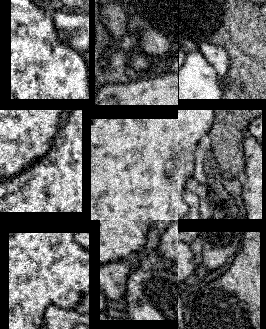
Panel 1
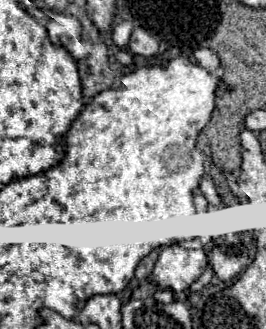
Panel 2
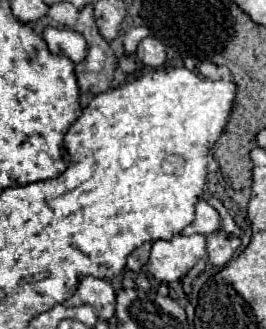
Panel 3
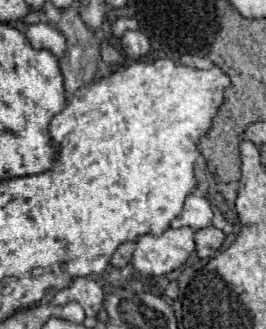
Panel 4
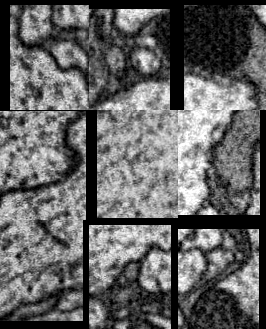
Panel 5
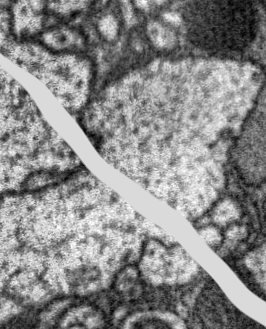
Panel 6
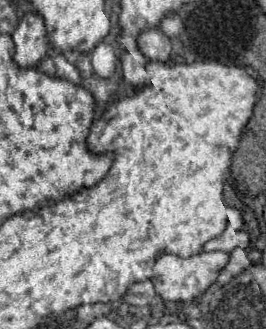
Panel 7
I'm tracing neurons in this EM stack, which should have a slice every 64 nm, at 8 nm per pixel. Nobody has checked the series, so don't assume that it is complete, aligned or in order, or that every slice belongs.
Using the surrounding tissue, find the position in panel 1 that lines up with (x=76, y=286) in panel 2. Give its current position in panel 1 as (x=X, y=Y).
(x=83, y=280)

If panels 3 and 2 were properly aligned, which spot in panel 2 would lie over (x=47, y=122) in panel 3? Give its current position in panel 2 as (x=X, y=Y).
(x=50, y=114)

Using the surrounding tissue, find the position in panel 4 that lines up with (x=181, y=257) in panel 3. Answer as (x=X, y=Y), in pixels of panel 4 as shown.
(x=167, y=250)

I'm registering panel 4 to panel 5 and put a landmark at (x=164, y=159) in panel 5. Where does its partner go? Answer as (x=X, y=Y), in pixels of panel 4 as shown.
(x=140, y=150)

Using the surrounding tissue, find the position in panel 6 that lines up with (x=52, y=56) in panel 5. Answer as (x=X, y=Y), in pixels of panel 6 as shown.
(x=46, y=42)

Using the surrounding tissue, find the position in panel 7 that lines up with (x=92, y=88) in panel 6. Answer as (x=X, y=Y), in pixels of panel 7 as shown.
(x=92, y=117)

